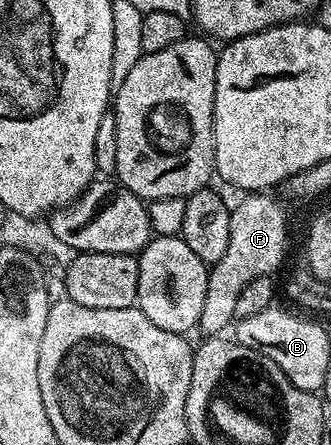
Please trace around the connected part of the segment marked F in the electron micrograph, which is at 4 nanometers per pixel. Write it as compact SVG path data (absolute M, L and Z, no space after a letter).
M262 191L251 192L230 210L228 248L215 265L209 266L204 311L200 311L197 323L197 328L203 329L206 335L218 335L229 330L235 320L240 291L244 291L244 287L256 279L277 274L286 257L286 209L276 198L266 196L270 195Z

